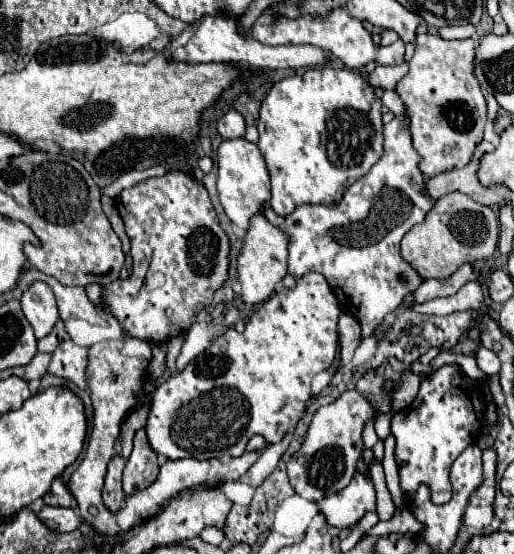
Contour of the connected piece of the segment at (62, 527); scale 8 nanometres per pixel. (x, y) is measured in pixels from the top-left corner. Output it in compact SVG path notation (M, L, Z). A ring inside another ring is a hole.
M43 506L37 512L37 518L55 532L71 532L75 528L83 526L83 520L75 514L73 508L55 508L55 506Z

